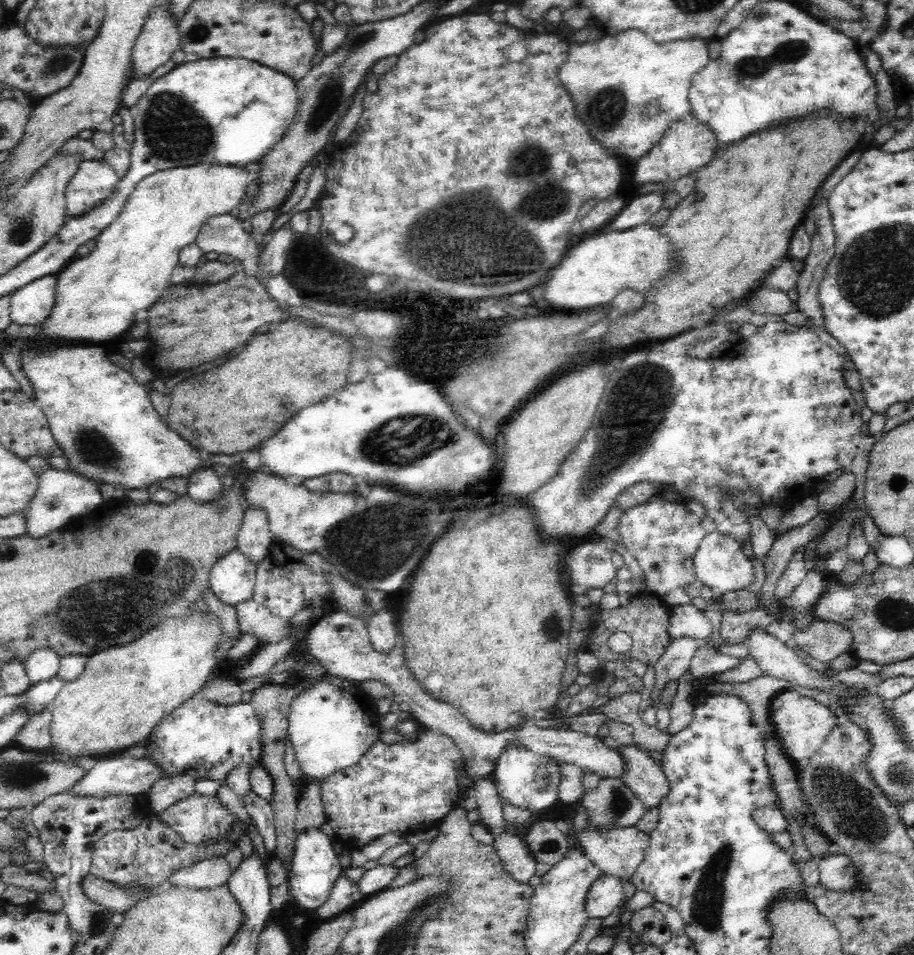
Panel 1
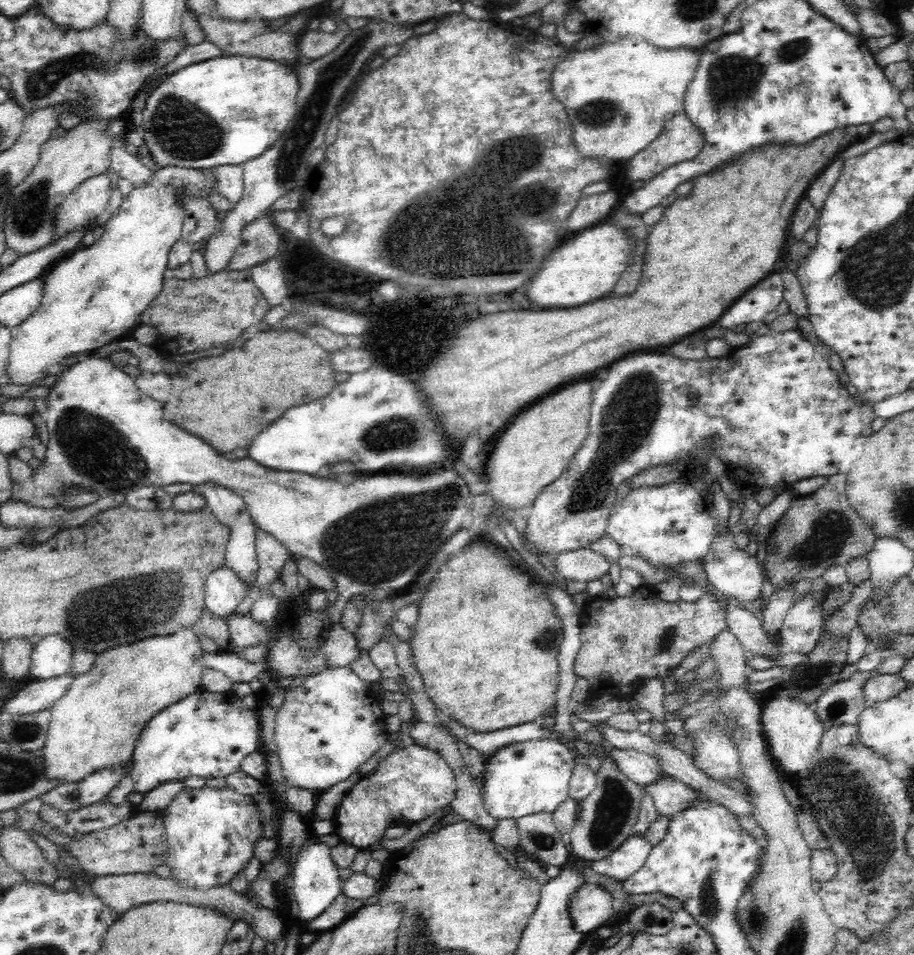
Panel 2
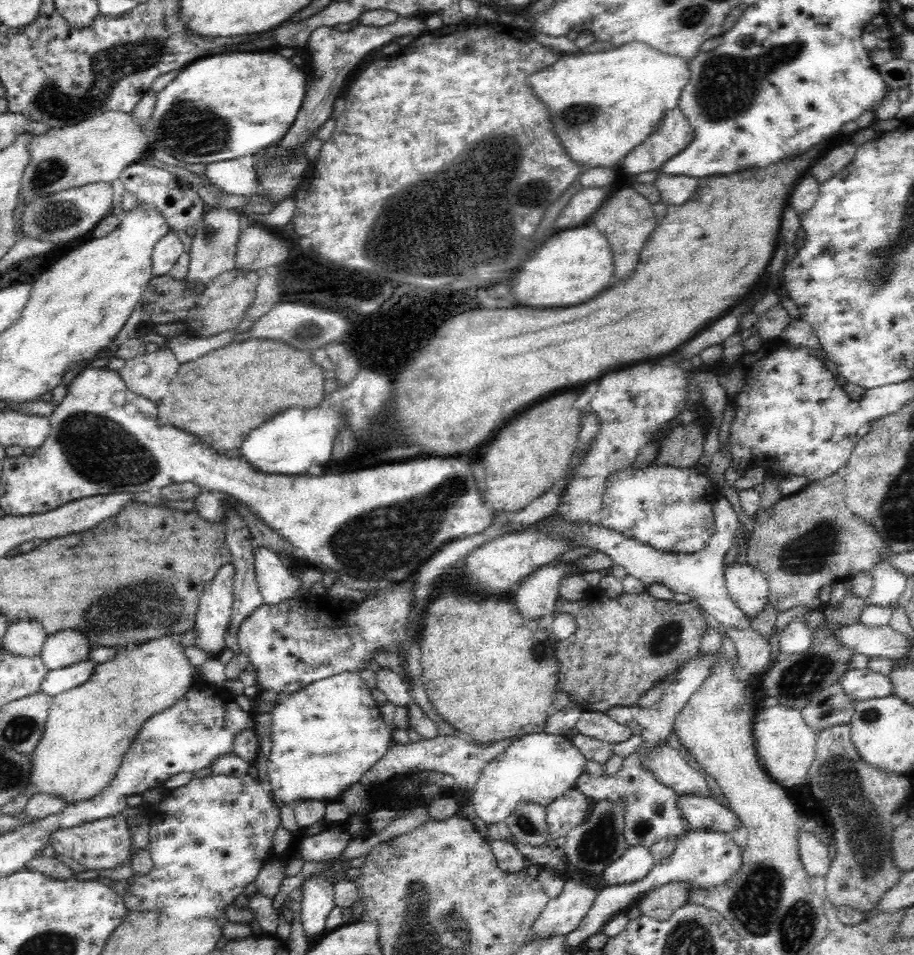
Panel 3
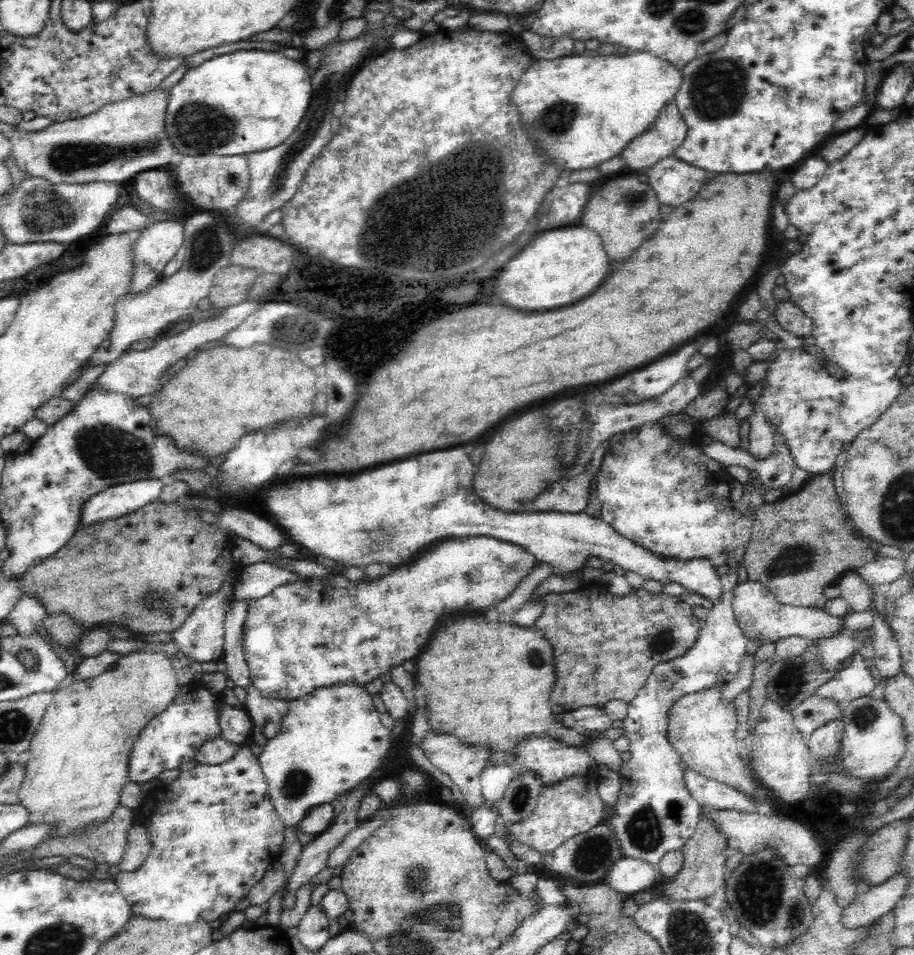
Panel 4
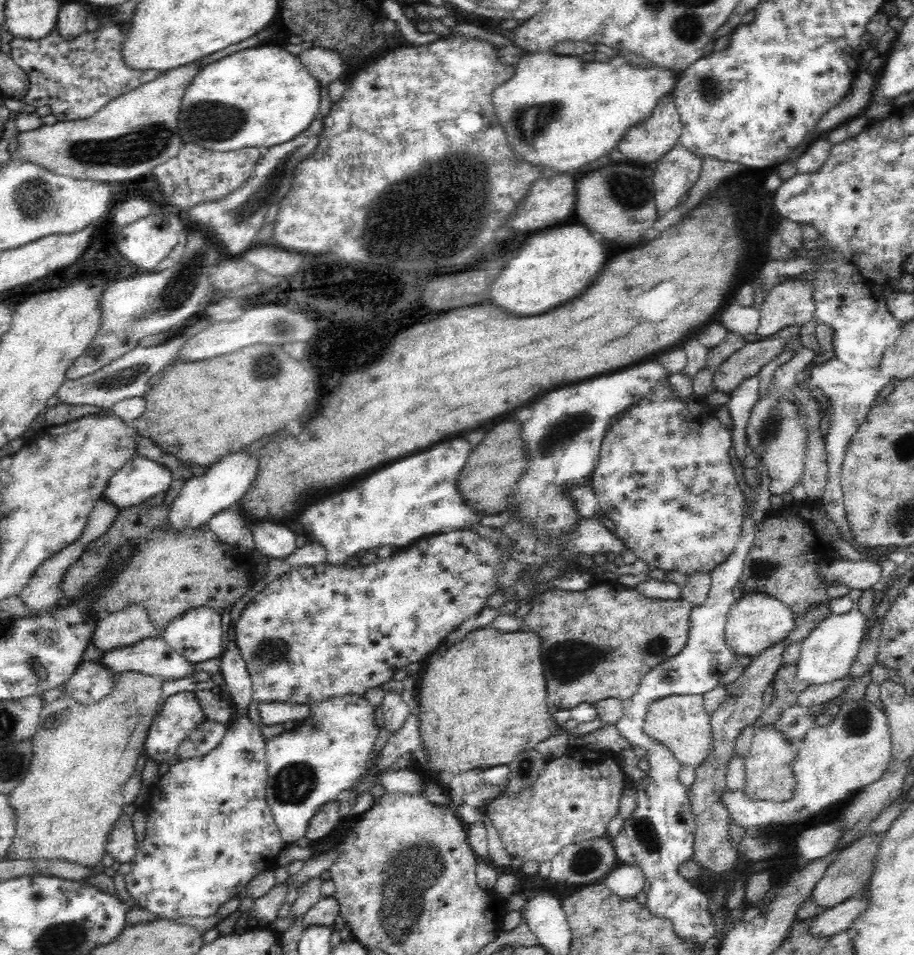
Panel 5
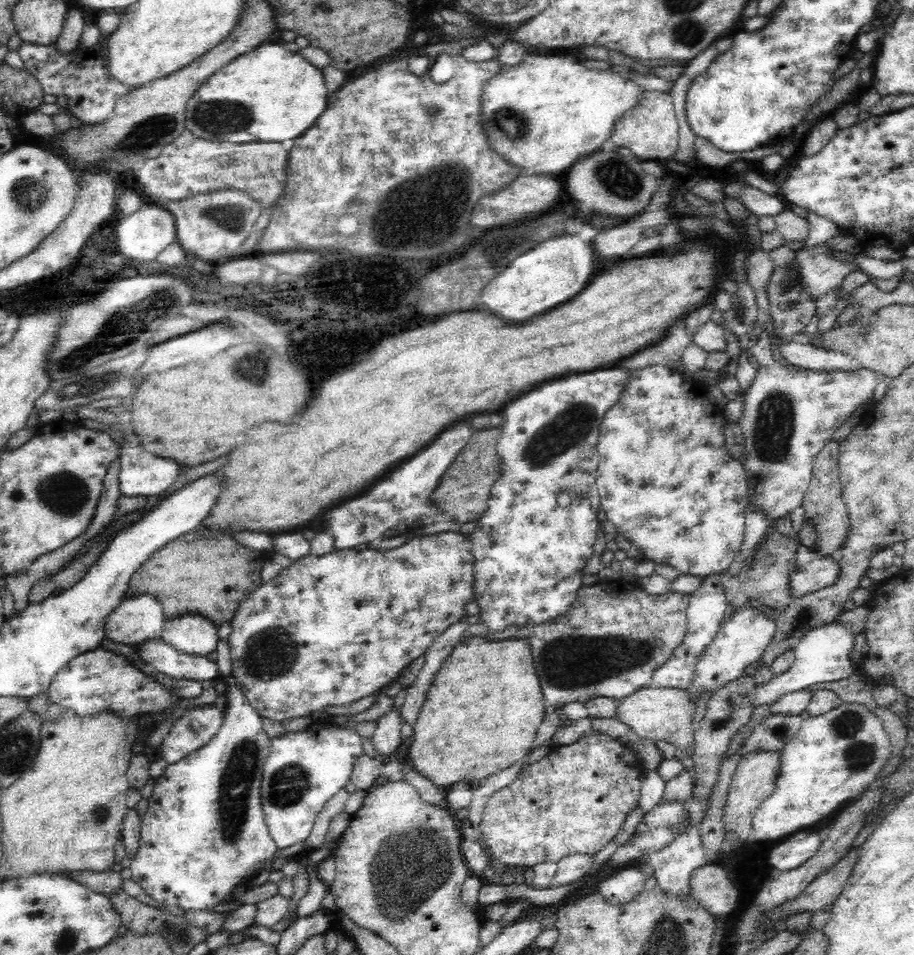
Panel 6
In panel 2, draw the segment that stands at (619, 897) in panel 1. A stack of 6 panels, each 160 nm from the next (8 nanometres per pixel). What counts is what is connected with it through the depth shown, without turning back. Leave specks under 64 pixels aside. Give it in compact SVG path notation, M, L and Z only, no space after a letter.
M585 882L572 896L569 914L578 931L585 933L599 929L607 924L611 915L616 914L613 897L600 885Z

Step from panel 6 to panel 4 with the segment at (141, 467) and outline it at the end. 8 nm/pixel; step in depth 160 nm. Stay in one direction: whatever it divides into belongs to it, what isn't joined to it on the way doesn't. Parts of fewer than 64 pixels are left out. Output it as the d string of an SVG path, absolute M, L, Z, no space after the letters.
M144 478L116 483L91 496L82 508L82 526L130 514L146 504L159 501L166 480Z

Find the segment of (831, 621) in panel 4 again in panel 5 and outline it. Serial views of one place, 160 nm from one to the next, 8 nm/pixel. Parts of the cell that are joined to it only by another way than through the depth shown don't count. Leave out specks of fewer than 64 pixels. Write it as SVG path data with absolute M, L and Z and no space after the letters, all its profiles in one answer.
M748 590L729 610L724 632L725 646L733 652L733 656L744 654L754 658L778 641L784 640L793 628L793 618L796 616L797 613L780 600Z

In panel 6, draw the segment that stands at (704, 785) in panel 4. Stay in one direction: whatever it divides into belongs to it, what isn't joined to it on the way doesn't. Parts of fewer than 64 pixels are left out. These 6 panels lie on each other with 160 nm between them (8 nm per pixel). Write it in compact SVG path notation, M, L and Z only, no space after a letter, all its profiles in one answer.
M852 702L840 703L840 706L820 716L810 715L804 719L800 728L789 738L788 744L780 750L781 764L774 792L760 803L750 822L752 838L778 840L790 837L798 830L812 828L820 820L834 816L845 806L858 800L865 794L870 785L890 758L890 739L883 727L883 722L865 705Z

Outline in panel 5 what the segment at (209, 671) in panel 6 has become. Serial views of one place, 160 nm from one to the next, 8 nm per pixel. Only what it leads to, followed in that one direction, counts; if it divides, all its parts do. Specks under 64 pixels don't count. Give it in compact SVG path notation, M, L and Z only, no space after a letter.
M162 637L146 638L127 647L116 647L99 658L116 674L124 671L144 673L164 680L180 680L198 670Z

